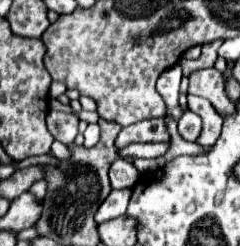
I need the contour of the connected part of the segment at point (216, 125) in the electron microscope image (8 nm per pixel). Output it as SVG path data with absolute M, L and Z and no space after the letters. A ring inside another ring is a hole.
M189 94L187 100L189 100L189 110L197 112L203 118L203 130L201 130L201 136L197 138L197 144L199 146L213 146L215 138L219 138L223 118L217 114L217 110L211 106L211 102L207 102L205 98Z

